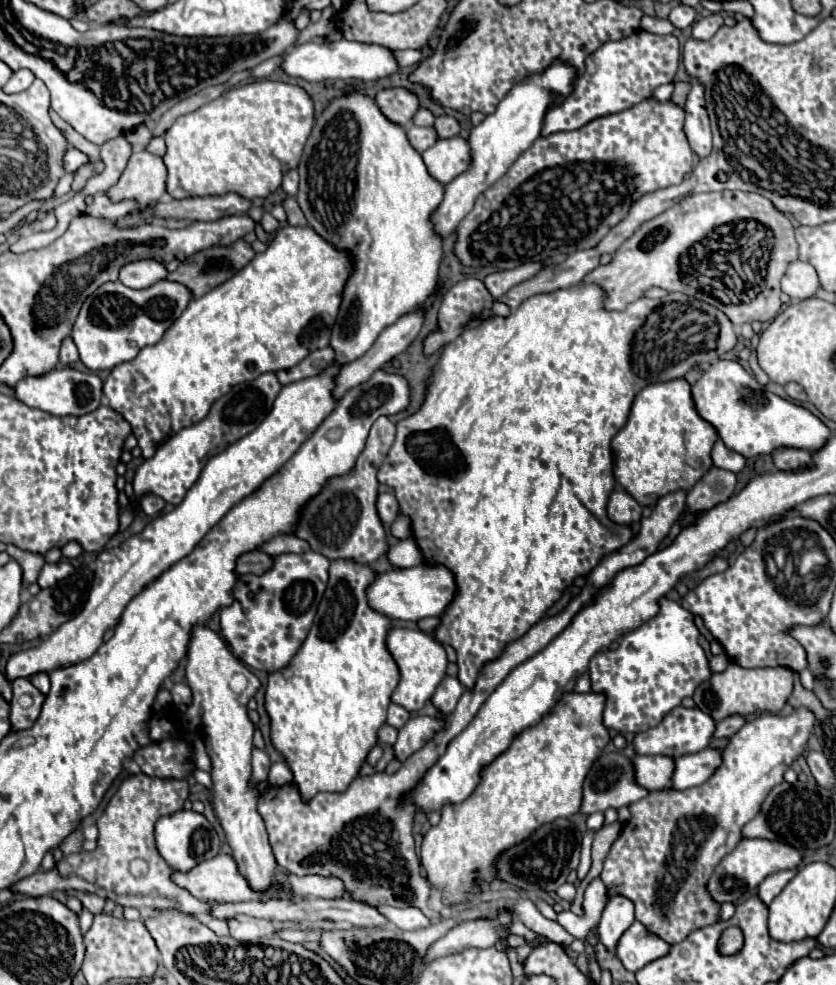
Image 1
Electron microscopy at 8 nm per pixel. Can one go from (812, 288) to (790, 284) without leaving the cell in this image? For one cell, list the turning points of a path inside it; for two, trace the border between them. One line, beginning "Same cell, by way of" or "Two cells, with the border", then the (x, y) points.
Same cell, by way of (800, 292)

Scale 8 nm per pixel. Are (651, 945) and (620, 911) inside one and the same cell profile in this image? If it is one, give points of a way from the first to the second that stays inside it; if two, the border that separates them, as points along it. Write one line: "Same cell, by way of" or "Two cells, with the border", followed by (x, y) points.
Two cells, with the border (615, 952), (623, 933), (627, 932), (627, 929), (635, 921)

